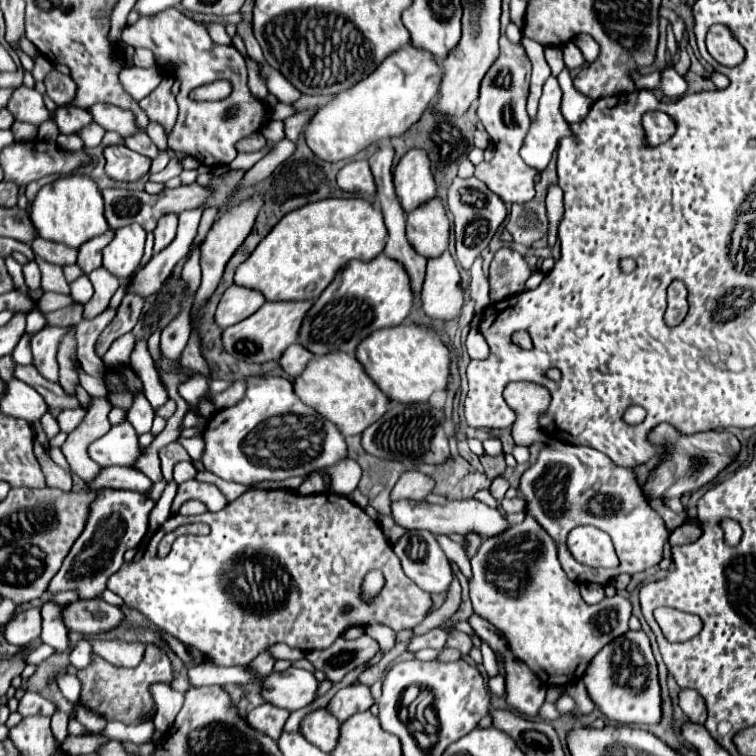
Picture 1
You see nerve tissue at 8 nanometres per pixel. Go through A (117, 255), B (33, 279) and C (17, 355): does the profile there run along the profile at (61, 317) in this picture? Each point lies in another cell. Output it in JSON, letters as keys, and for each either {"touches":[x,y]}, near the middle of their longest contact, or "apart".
{"A":"apart","B":"apart","C":"apart"}

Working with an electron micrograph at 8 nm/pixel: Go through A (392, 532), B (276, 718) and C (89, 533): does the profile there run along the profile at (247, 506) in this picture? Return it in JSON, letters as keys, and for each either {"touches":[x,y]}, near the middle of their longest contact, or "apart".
{"A":{"touches":[383,533]},"B":"apart","C":{"touches":[113,573]}}

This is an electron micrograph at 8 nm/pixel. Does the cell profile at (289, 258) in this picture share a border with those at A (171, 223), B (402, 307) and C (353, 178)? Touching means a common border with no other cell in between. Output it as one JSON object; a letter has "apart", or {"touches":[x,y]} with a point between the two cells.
{"A":"apart","B":{"touches":[345,266]},"C":{"touches":[361,195]}}

